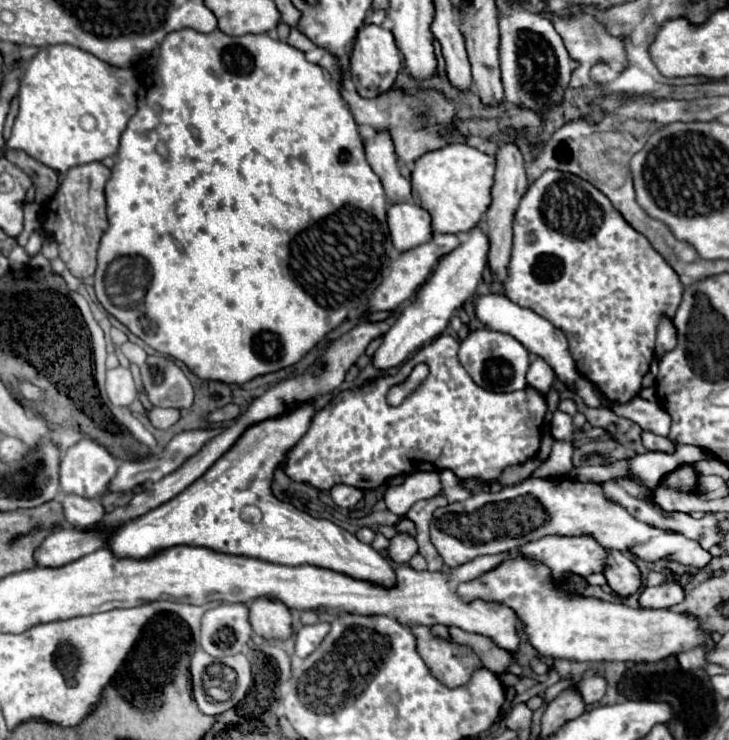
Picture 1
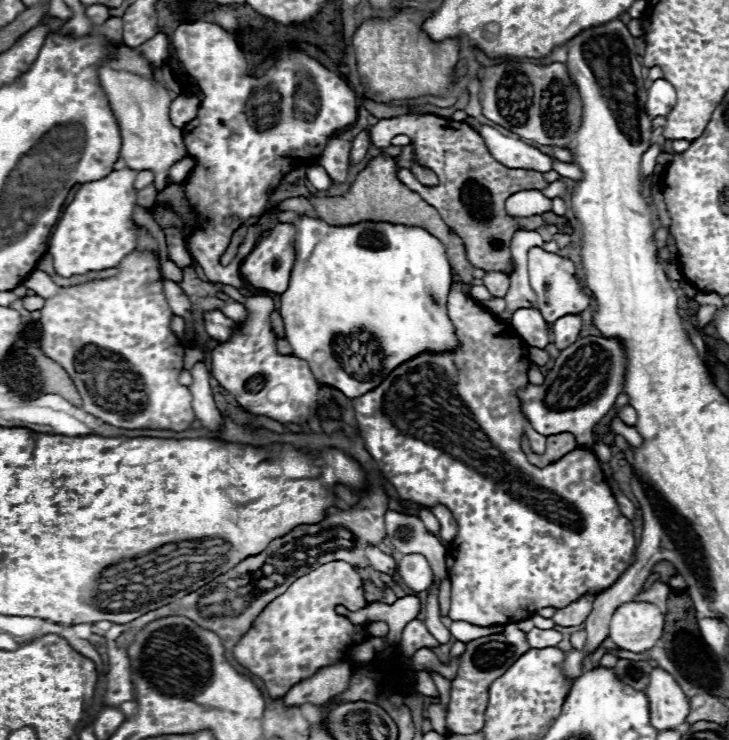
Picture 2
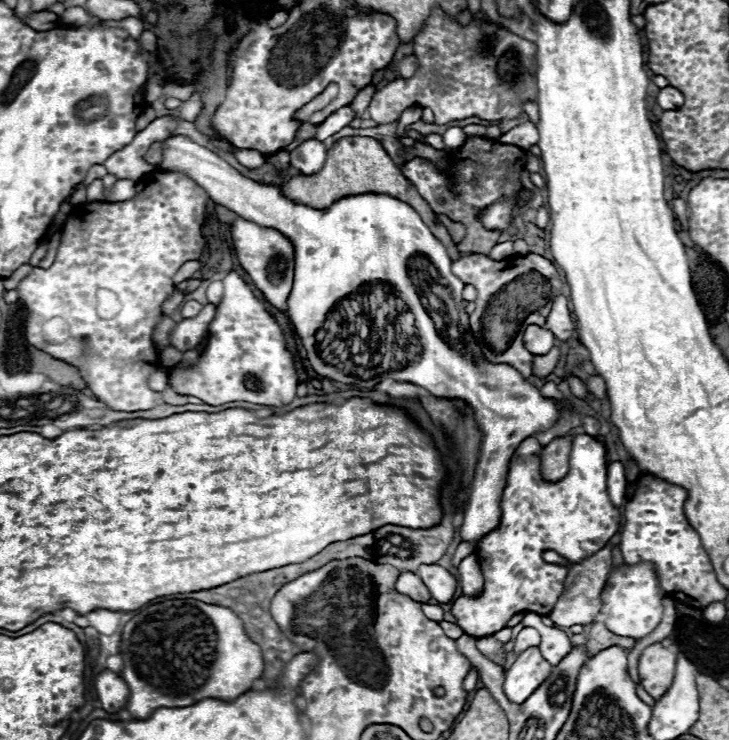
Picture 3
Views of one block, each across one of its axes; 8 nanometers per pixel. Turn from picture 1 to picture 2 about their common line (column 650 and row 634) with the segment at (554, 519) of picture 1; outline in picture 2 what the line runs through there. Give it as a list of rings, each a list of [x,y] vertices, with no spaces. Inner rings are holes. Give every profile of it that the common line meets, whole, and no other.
[[[532,628],[530,632],[526,632],[526,638],[528,638],[530,648],[548,648],[548,646],[558,646],[558,642],[562,640],[562,634],[556,632],[554,628],[550,630]]]

